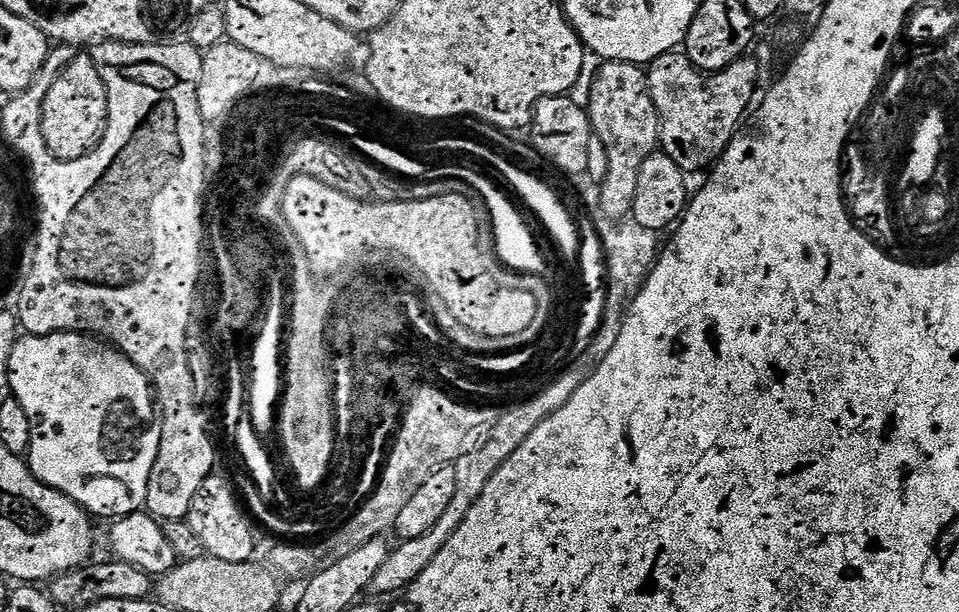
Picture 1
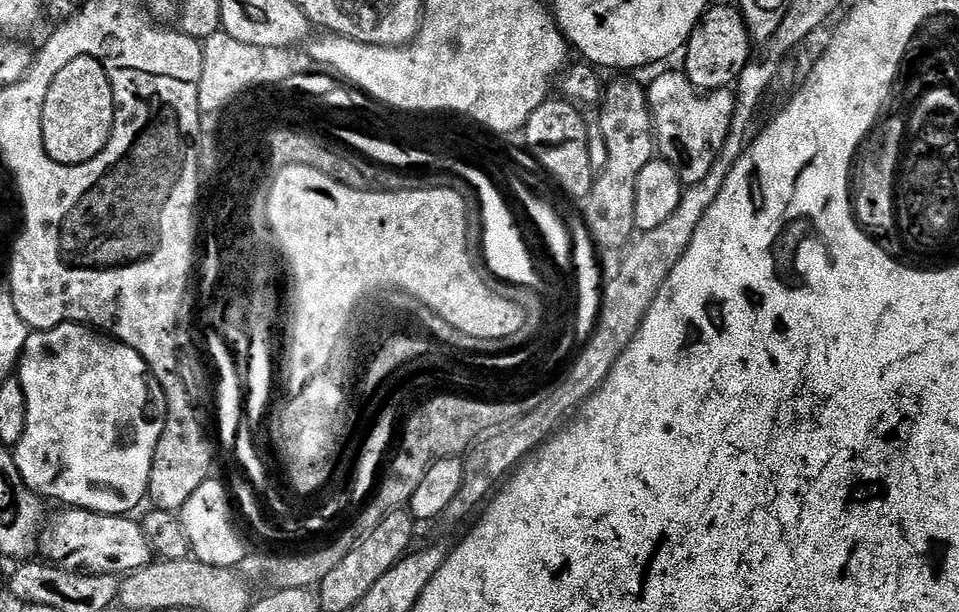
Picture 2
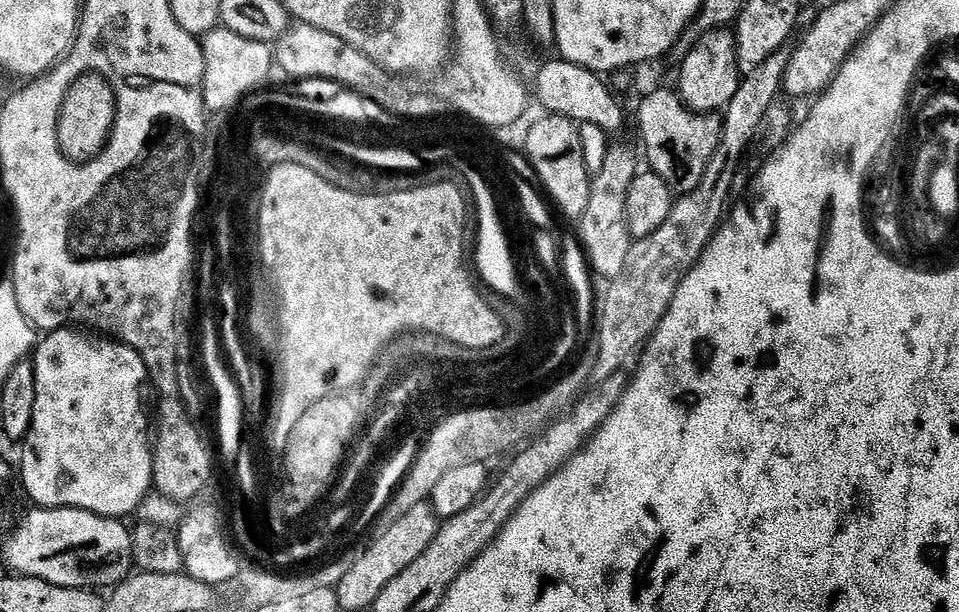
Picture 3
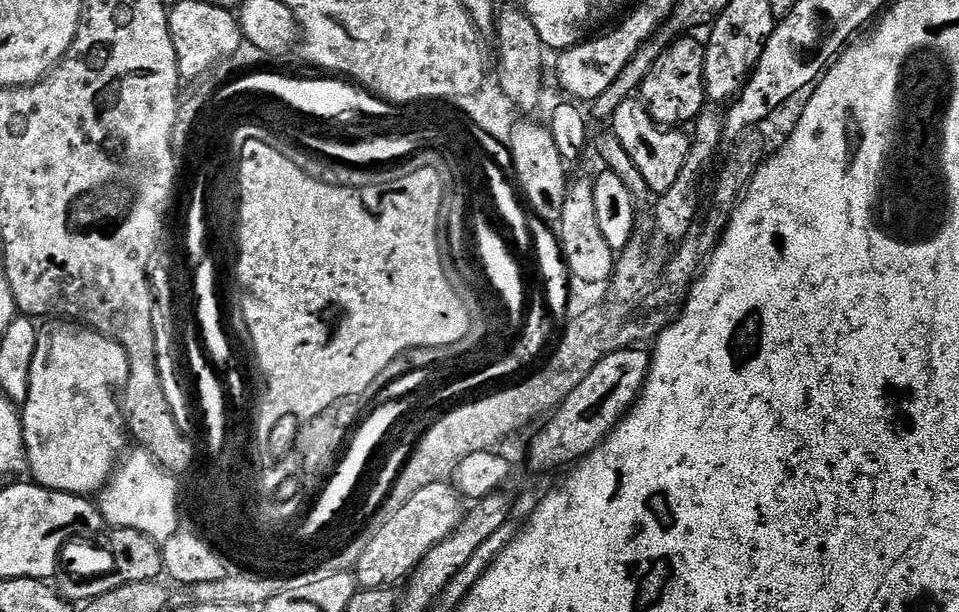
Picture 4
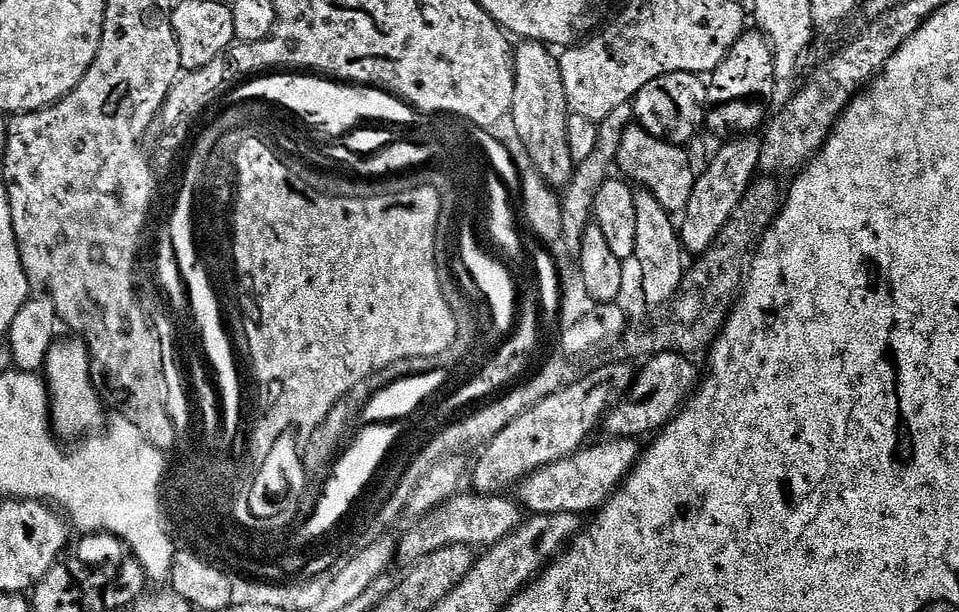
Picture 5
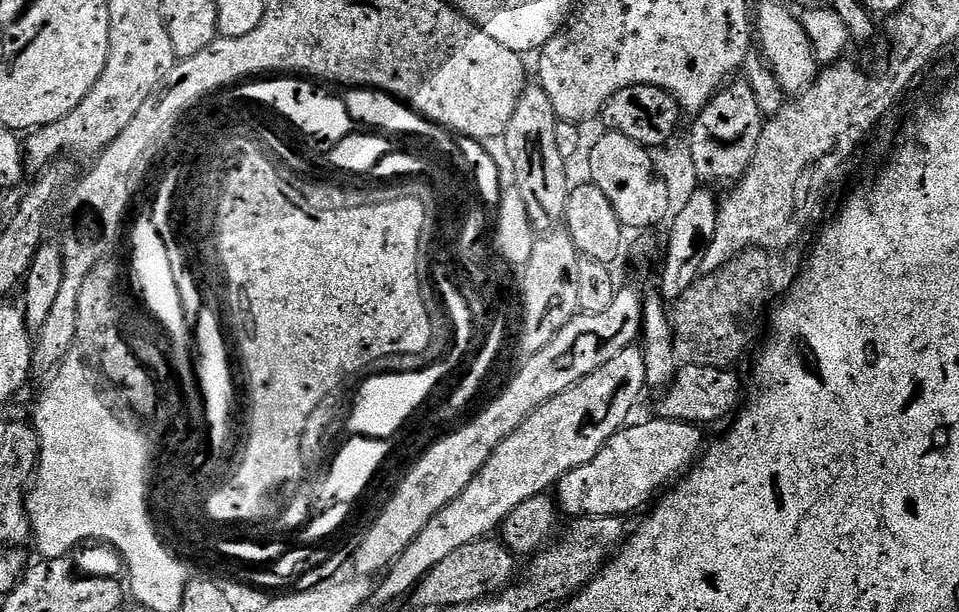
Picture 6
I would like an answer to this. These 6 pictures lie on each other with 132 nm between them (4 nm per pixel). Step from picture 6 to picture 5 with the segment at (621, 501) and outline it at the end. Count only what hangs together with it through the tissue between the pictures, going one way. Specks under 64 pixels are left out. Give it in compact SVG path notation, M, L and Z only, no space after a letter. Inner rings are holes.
M608 438L605 441L605 444L596 444L593 448L585 446L579 452L555 460L527 476L518 488L519 503L525 509L536 508L532 510L540 514L592 514L603 508L604 503L616 493L629 472L636 467L636 461L642 455L641 445L636 440Z

